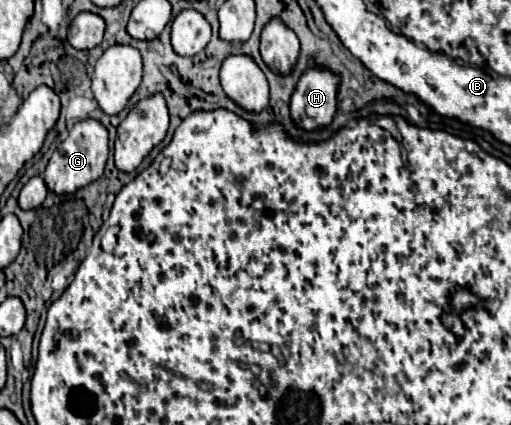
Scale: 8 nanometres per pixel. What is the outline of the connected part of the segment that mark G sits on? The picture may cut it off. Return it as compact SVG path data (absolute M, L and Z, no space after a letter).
M93 118L81 120L71 128L69 136L53 152L53 156L47 164L47 170L45 170L45 182L47 182L49 190L55 194L71 194L71 192L91 184L93 180L101 178L107 156L109 156L107 128L99 120L93 120Z

